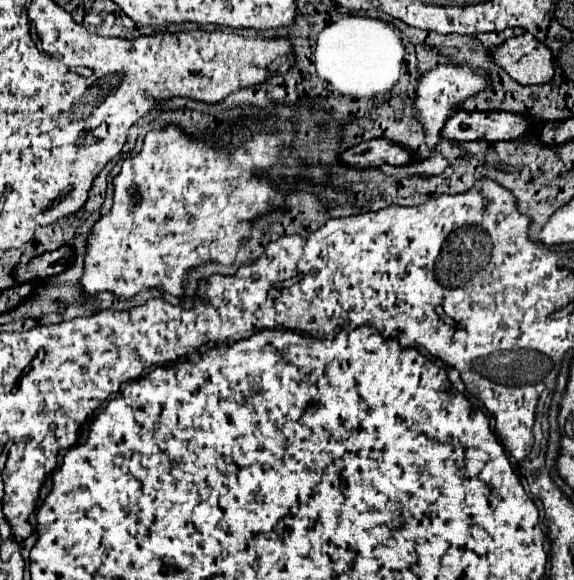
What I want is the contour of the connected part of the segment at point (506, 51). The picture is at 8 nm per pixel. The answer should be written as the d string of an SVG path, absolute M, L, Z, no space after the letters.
M531 33L515 35L489 49L489 59L521 85L547 83L555 73L549 47L537 41Z

